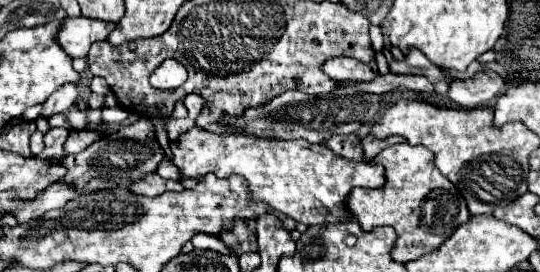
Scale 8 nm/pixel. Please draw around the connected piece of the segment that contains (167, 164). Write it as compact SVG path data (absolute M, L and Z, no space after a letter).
M164 152L164 158L158 166L157 173L163 178L169 180L180 181L182 178L178 168L176 168L176 166L168 159L165 152Z

